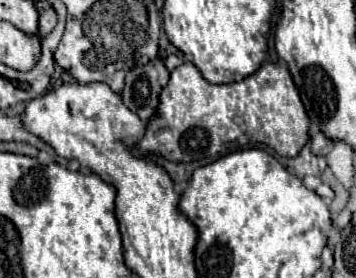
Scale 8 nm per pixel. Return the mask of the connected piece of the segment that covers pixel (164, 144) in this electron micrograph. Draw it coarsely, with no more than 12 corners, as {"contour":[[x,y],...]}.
{"contour":[[286,65],[212,85],[170,73],[138,151],[296,157],[308,115]]}

